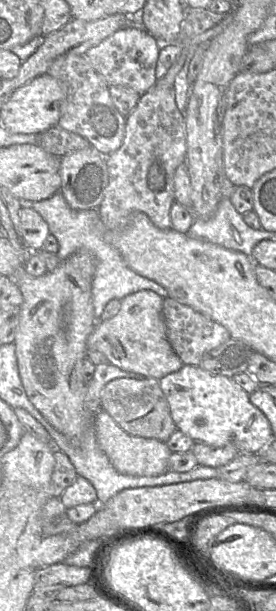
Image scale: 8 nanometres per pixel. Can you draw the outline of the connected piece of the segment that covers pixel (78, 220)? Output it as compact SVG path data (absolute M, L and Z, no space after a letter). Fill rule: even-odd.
M60 192L33 202L32 208L47 222L50 233L56 237L59 245L57 256L61 261L79 250L87 250L94 257L96 270L92 280L92 302L96 320L99 321L106 304L112 299L122 300L141 290L151 290L164 299L168 297L168 292L162 285L133 271L120 252L105 240L105 232L108 229L100 219L97 209L72 209Z

